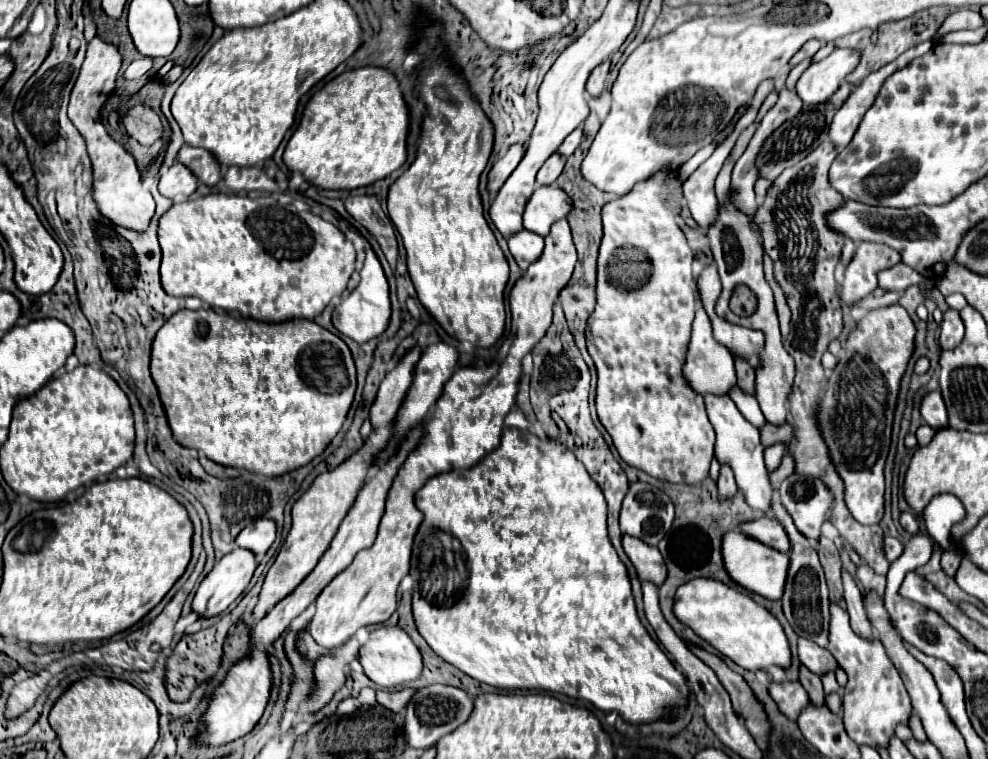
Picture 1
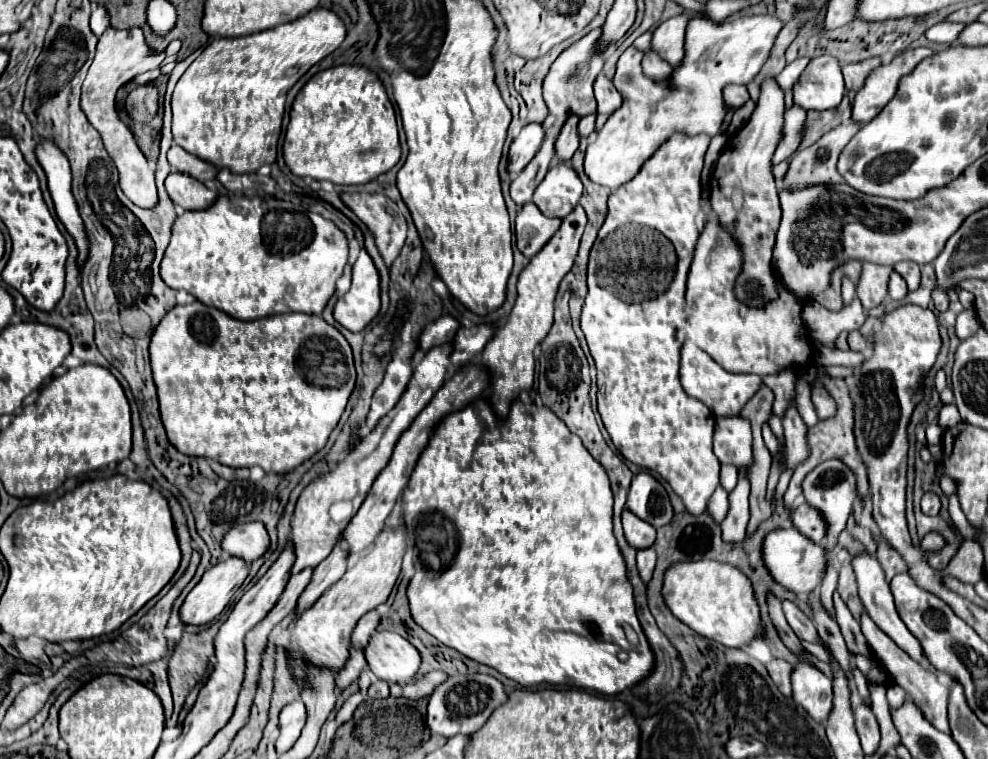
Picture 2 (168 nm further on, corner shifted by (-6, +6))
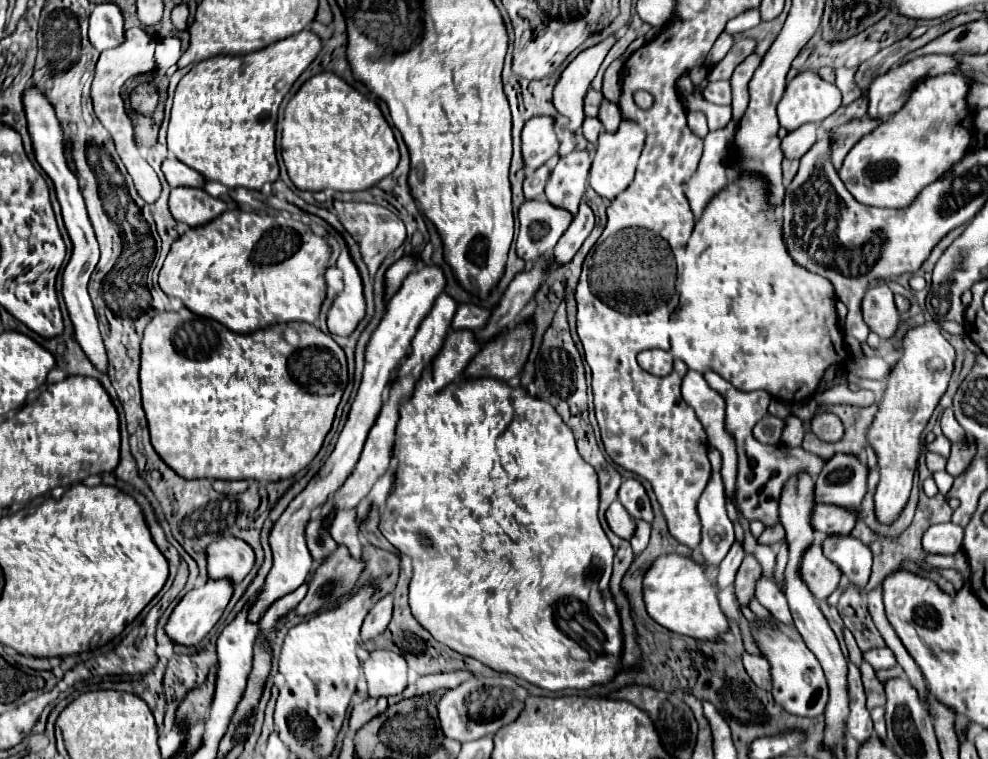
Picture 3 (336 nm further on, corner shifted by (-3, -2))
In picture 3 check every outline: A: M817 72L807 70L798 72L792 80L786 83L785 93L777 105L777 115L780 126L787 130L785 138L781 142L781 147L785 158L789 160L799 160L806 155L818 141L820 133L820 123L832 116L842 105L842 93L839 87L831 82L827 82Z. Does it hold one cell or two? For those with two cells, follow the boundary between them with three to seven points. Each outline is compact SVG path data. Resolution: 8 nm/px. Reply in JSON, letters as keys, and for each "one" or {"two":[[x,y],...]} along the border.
{"A":{"two":[[819,124],[805,122],[794,130],[788,131]]}}

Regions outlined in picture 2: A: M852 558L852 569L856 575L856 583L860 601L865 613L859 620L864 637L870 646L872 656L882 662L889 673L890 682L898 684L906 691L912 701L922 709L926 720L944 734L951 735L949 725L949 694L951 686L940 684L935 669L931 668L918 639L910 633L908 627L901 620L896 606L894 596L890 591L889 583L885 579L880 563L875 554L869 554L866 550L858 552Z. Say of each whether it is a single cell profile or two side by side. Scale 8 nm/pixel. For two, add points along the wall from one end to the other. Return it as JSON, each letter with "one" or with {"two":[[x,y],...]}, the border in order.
{"A":{"two":[[865,613],[903,651],[923,666],[930,668]]}}

